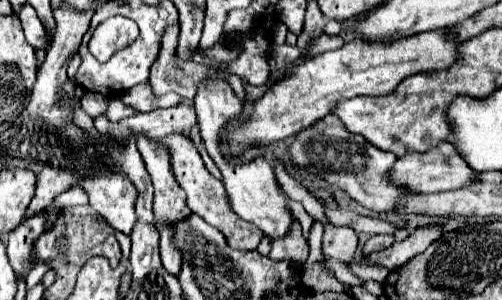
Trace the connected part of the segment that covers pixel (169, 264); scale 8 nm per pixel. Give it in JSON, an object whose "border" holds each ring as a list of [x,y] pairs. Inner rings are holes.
{"border":[[[168,228],[160,230],[160,257],[164,268],[170,274],[178,274],[180,272],[180,252],[174,248]]]}

